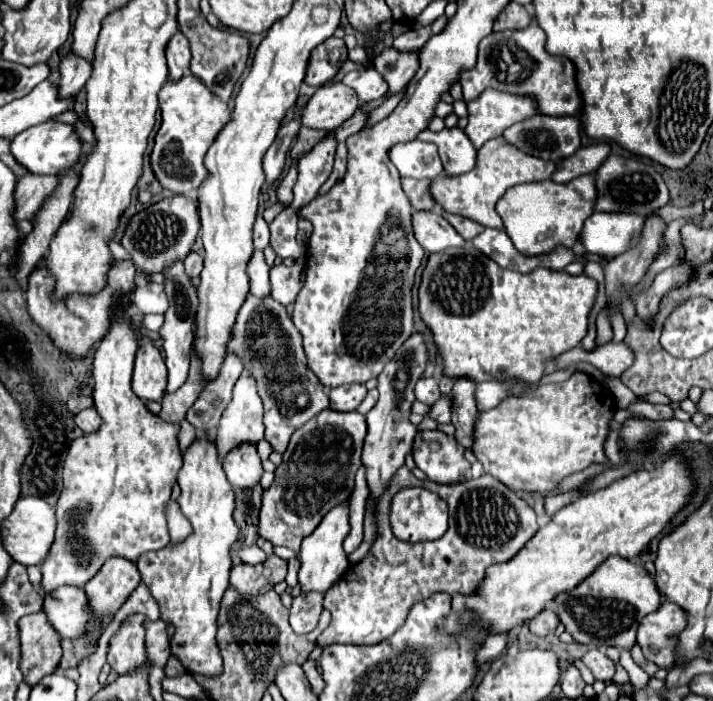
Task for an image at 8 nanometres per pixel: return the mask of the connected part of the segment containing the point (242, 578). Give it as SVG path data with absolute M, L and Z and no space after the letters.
M270 555L260 565L248 565L240 563L234 565L230 571L230 585L244 595L256 595L256 593L268 593L274 585L284 581L286 577L286 561Z

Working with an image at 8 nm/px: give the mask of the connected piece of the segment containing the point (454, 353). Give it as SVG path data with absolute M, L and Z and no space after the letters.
M464 245L464 247L450 247L448 251L440 251L440 253L428 257L426 267L422 271L420 287L418 287L418 313L420 313L420 319L426 323L426 327L432 333L434 345L438 349L436 361L442 367L442 373L446 377L452 377L452 379L468 377L474 383L480 383L480 381L488 381L488 379L500 379L504 375L504 379L518 377L518 379L524 379L524 381L534 383L534 381L538 381L544 375L544 363L542 361L546 357L560 355L560 353L576 347L584 339L584 335L588 331L588 313L592 309L592 303L596 299L596 293L598 293L598 283L592 277L588 277L588 275L576 275L574 277L574 275L568 275L566 271L552 271L552 269L546 269L546 267L538 267L532 273L522 275L522 273L516 273L516 271L508 271L508 269L496 267L496 263L492 263L492 259L484 257L484 253L476 251L476 247Z

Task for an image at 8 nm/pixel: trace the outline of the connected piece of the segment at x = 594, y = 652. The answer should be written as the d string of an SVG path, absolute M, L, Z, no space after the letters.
M590 647L590 651L582 657L584 665L592 671L594 679L610 683L614 677L614 663L598 649L598 647Z

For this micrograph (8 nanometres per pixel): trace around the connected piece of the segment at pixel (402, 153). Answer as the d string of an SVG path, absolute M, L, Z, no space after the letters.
M418 139L394 145L390 149L390 161L402 177L436 179L442 175L442 163L436 145Z

